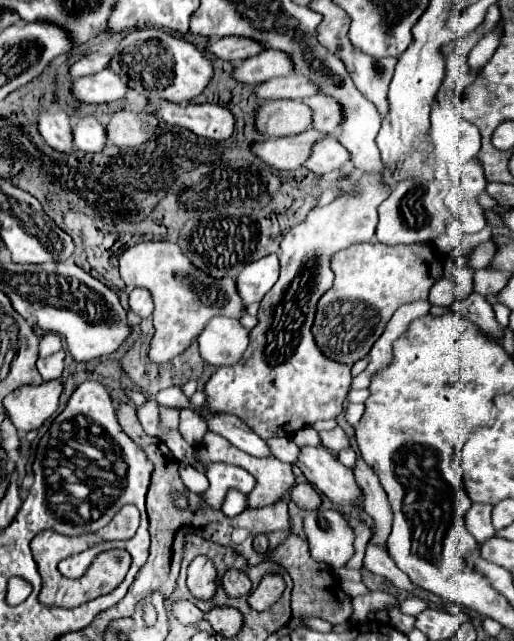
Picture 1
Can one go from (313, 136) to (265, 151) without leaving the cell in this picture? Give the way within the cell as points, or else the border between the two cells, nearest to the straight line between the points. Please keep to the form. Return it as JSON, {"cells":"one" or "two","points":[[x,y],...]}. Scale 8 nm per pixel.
{"cells":"one","points":[[290,149]]}

